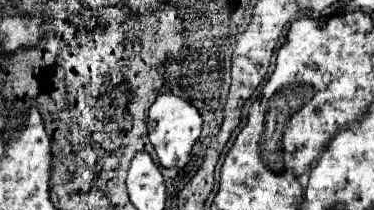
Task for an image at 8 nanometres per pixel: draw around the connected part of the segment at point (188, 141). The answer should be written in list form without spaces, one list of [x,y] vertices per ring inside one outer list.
[[[160,94],[148,114],[148,132],[160,164],[164,168],[184,168],[190,162],[192,146],[202,134],[202,116],[190,102],[172,94]]]

